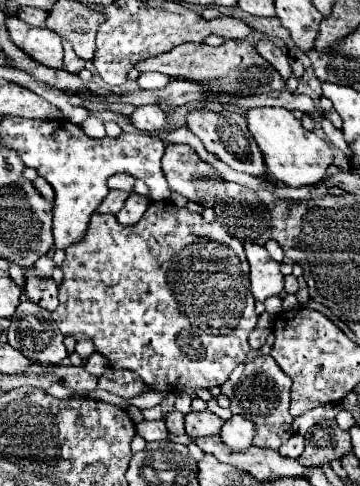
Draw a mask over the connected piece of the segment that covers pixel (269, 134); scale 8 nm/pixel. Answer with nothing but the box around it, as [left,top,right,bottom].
[247,108,333,186]

